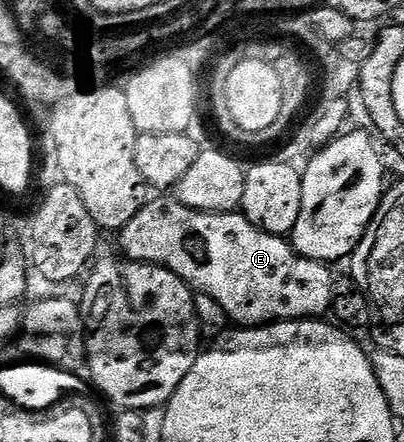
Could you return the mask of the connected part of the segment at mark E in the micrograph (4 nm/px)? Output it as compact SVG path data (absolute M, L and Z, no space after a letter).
M176 199L150 200L141 208L139 215L131 219L131 223L127 223L119 230L119 237L121 237L121 249L125 252L122 254L128 260L144 261L171 270L197 293L209 293L219 303L219 307L223 307L230 322L238 326L256 327L274 321L321 319L332 310L335 296L333 273L329 270L332 268L324 261L312 261L300 257L284 236L255 227L240 211L204 213L187 207Z

